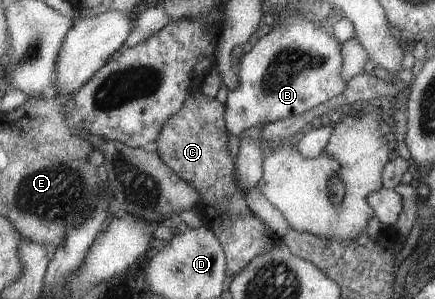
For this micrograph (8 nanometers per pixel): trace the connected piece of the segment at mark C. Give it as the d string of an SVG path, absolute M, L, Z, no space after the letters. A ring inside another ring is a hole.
M196 91L167 119L150 146L174 174L200 193L199 204L194 207L199 209L224 252L226 276L234 278L254 258L276 246L280 239L246 205L246 193L233 177L234 161L226 150L227 134L224 105Z

